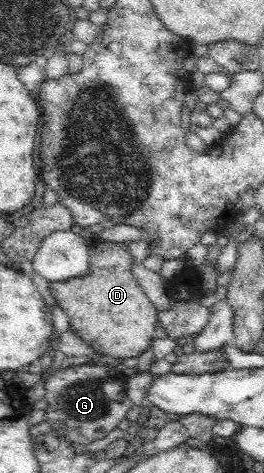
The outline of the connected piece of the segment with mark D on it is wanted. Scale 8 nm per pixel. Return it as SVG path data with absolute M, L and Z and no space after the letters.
M95 242L89 246L88 272L65 281L50 282L57 305L67 312L70 329L96 353L113 359L140 357L151 348L158 310L131 273L133 256L125 243Z

